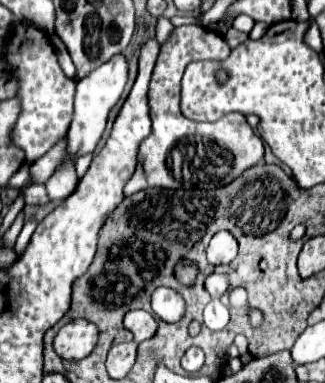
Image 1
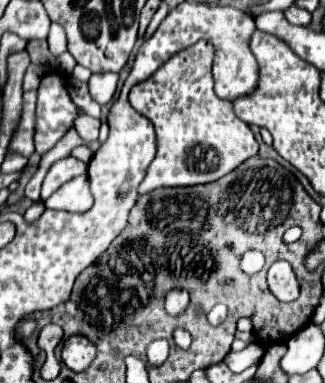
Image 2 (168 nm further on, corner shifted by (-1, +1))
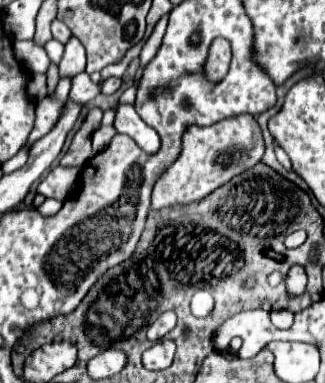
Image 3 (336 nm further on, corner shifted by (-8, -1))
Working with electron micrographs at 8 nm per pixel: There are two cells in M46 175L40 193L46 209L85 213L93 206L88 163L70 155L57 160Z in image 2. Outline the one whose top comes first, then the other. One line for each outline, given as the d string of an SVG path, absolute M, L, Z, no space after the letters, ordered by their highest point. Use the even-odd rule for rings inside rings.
M67 156L62 160L57 160L49 170L43 180L40 200L48 200L56 190L69 180L81 175L88 175L88 163L82 162L77 157Z
M81 175L60 186L48 200L46 209L85 213L94 204L88 175Z

